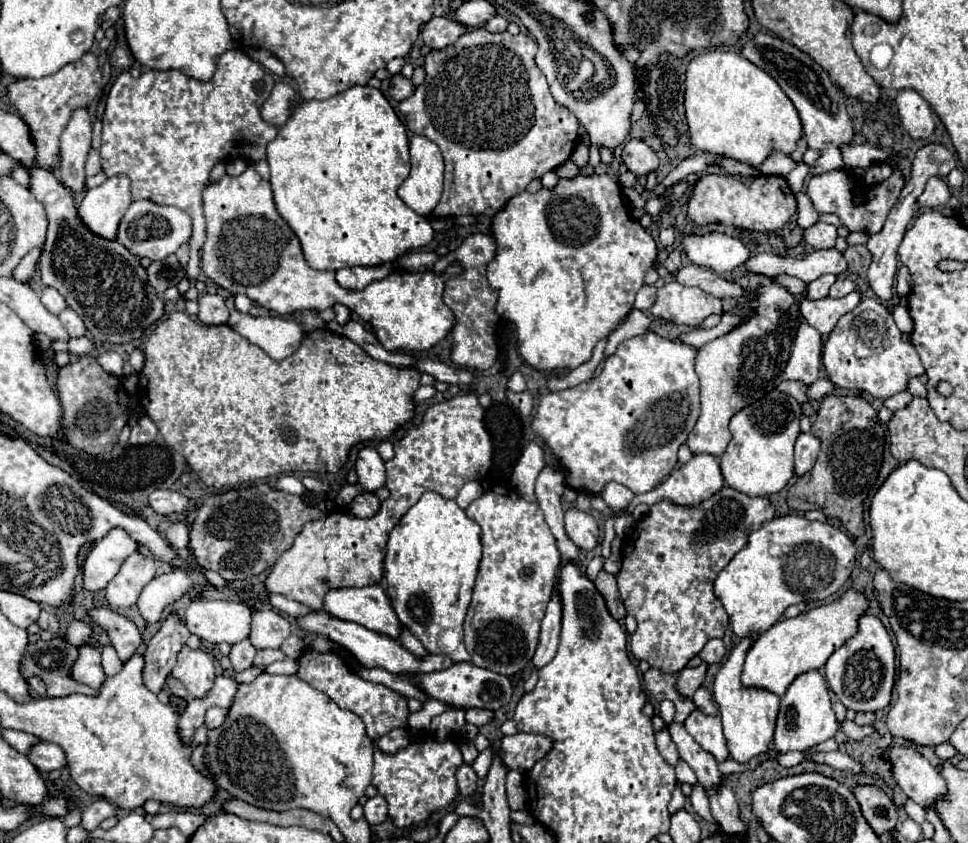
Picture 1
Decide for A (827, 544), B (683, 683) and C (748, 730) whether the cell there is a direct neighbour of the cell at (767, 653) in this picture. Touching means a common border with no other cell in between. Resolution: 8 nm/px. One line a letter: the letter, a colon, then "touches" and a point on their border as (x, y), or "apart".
A: touches (769, 627)
B: apart
C: touches (753, 687)

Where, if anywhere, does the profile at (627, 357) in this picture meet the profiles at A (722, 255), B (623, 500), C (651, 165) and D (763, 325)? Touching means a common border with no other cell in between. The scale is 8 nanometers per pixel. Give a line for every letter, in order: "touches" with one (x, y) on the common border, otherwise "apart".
A: apart
B: touches (618, 483)
C: apart
D: touches (699, 394)

